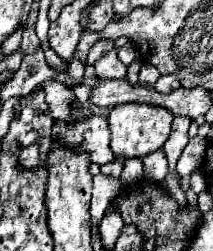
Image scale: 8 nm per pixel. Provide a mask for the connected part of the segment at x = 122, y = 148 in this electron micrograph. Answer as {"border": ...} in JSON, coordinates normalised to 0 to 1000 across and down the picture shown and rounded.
{"border":[[[577,410],[521,434],[502,482],[521,514],[521,602],[549,625],[615,633],[615,625],[681,625],[765,586],[803,522],[812,458],[765,426],[728,426],[690,410]]]}

